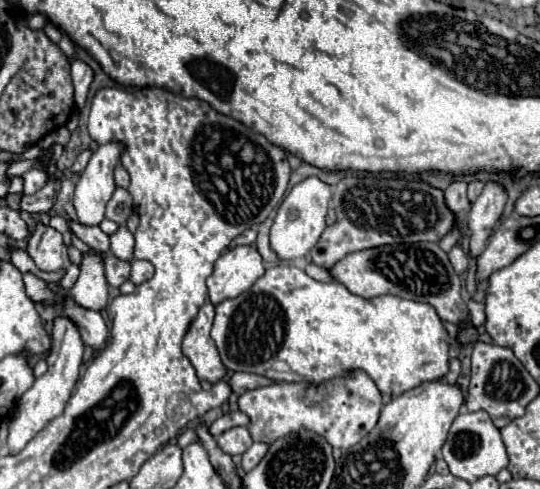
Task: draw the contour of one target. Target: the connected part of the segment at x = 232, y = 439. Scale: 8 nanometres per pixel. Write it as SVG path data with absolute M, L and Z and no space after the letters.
M232 427L226 433L222 433L216 441L222 447L222 451L228 455L242 455L252 445L248 427Z

